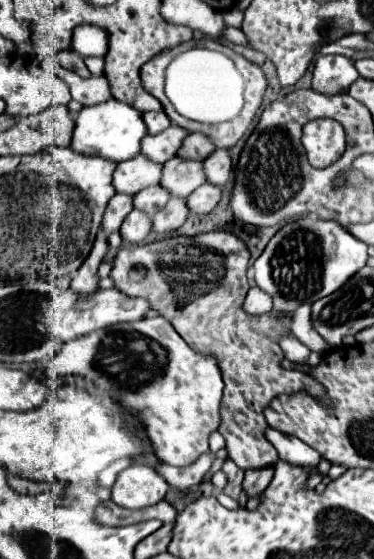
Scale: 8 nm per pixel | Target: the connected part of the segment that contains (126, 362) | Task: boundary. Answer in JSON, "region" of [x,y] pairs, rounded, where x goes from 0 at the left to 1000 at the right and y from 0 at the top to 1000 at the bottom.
{"region":[[[439,565],[396,572],[305,580],[294,587],[246,594],[235,601],[182,612],[160,640],[144,644],[144,662],[171,669],[219,669],[257,694],[273,694],[289,708],[310,712],[326,726],[353,730],[390,762],[390,780],[406,791],[412,812],[455,834],[503,834],[535,812],[556,809],[556,780],[583,769],[588,758],[588,712],[594,712],[594,673],[588,658],[561,637],[529,637],[487,605],[465,594],[460,580]]]}

